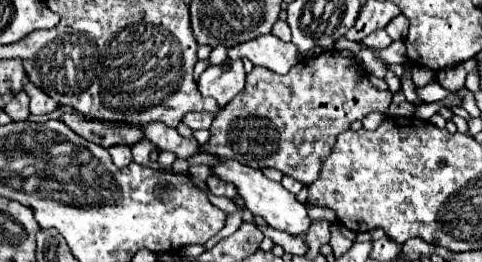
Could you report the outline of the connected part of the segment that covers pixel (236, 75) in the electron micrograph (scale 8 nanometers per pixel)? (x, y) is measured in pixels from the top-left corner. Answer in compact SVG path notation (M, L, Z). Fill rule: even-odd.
M226 60L220 66L210 66L204 70L198 82L198 90L202 96L212 96L218 106L226 106L238 92L244 90L246 72L240 60Z

